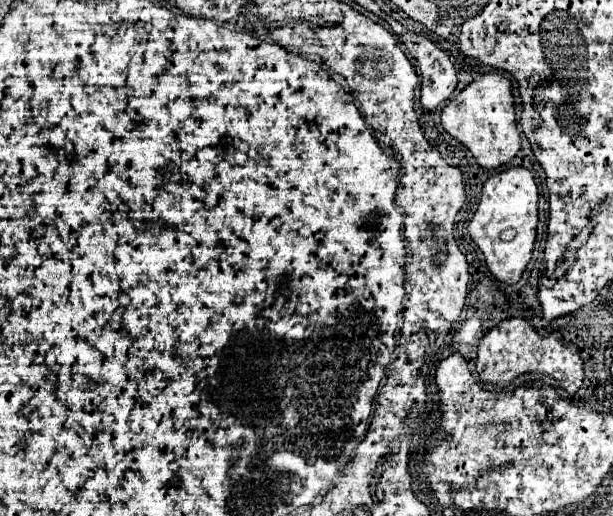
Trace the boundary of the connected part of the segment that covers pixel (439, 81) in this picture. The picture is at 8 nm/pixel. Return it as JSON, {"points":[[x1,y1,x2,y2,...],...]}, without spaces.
{"points":[[399,22,390,26,393,33,401,36,401,42,419,62,423,88,421,88,421,104,425,110,435,110,439,104,449,100,457,88,457,74,449,60,449,56,437,48,431,40,421,38,419,34,406,34,408,30]]}

